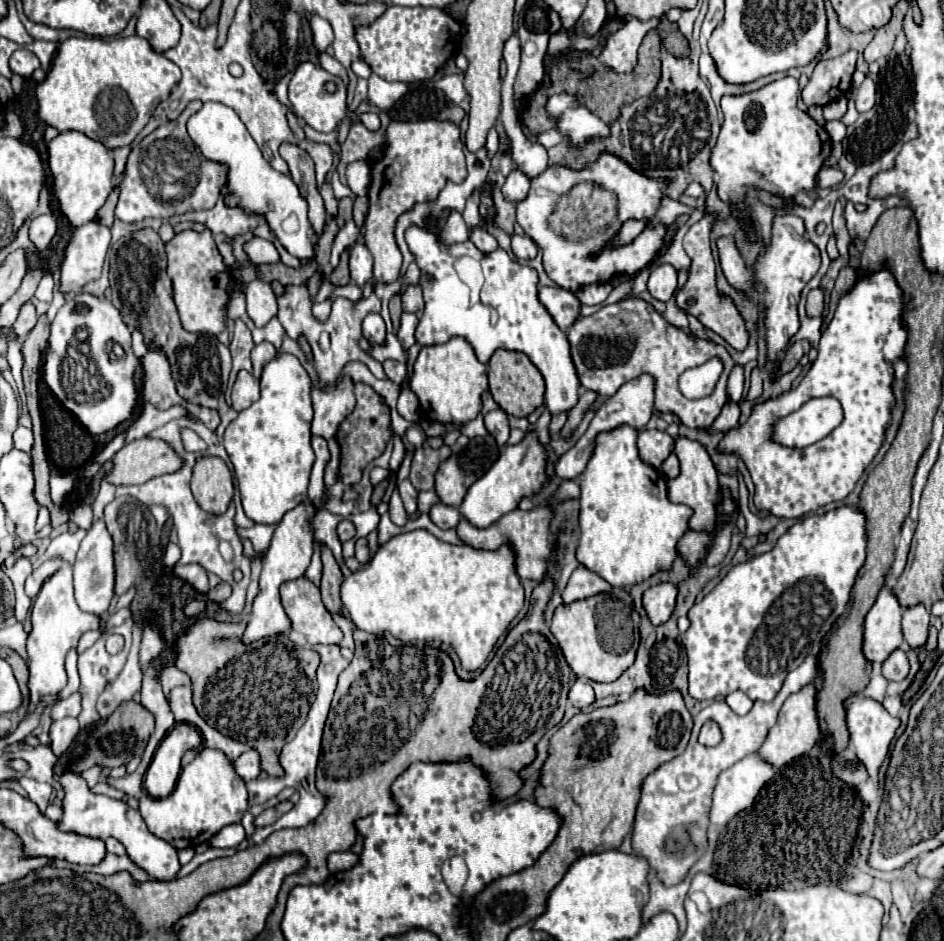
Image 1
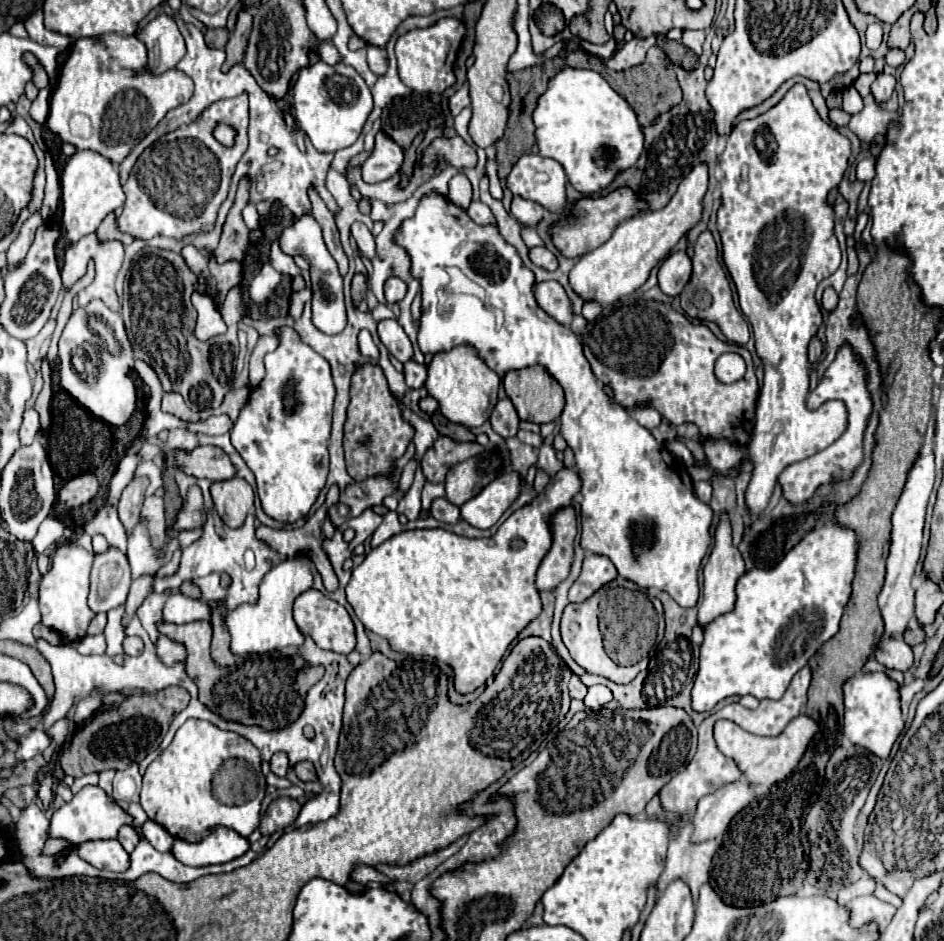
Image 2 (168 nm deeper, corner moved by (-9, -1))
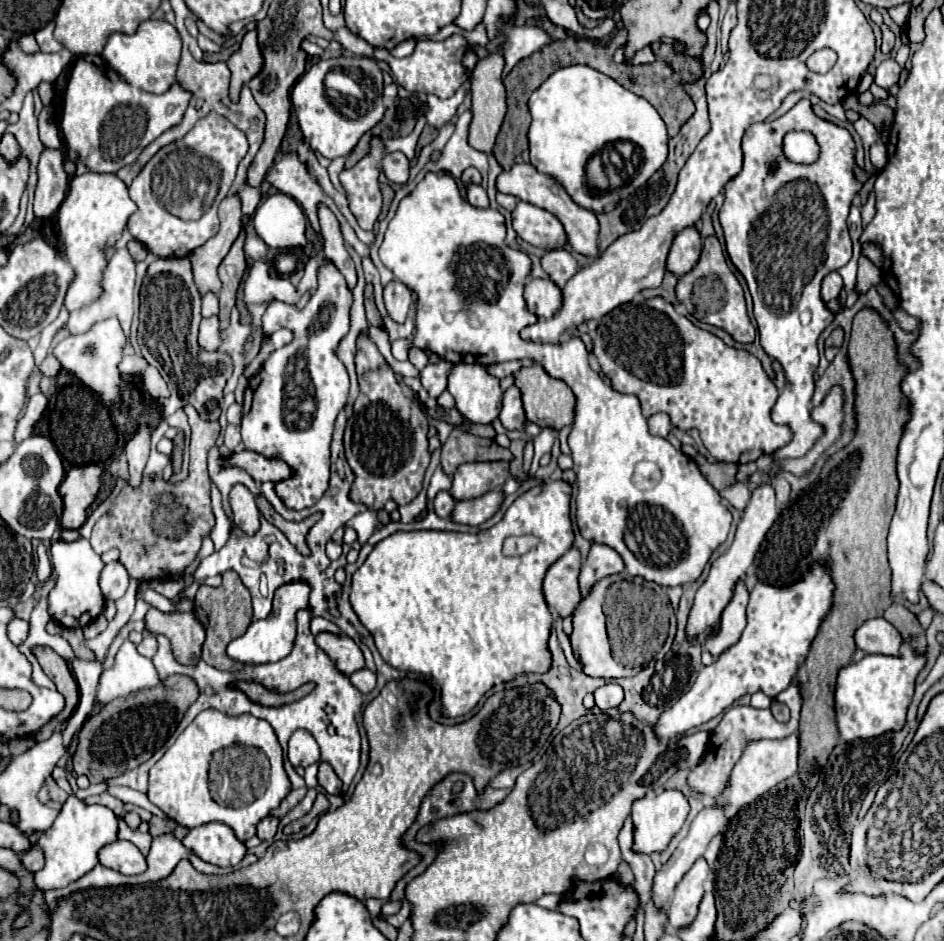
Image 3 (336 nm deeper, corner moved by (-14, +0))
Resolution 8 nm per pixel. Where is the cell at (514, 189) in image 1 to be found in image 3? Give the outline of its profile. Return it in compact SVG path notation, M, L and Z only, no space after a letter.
M528 202L516 204L512 212L512 228L524 242L544 248L546 252L562 250L568 240L562 222L554 214Z

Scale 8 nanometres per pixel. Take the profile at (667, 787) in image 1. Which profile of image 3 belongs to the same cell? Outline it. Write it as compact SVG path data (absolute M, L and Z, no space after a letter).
M796 680L776 696L780 702L788 704L790 708L790 720L788 722L778 722L770 708L766 710L756 710L752 706L730 706L722 718L722 722L718 724L718 728L710 734L710 744L706 748L706 754L702 758L702 762L690 772L688 776L688 784L692 786L692 790L704 794L704 796L710 796L714 798L716 794L720 794L720 790L728 784L728 778L730 778L730 772L734 768L734 764L740 760L742 752L744 752L744 746L748 742L754 742L754 740L782 740L794 732L798 732L798 718L800 718L800 706L802 706L802 696L798 692L798 684Z

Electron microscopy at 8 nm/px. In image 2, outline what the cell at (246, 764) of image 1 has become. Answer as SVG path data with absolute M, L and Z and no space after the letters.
M275 753L275 755L271 757L269 765L271 765L271 771L273 771L277 777L285 777L285 773L287 773L287 769L289 769L287 755L283 755L283 753Z

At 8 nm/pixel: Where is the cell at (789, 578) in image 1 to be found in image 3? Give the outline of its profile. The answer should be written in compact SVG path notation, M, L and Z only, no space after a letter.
M820 564L808 568L800 582L786 588L774 588L758 582L750 592L748 626L744 628L742 638L718 660L702 668L690 690L658 716L658 722L652 726L656 738L660 742L668 742L686 734L690 728L718 716L744 694L762 690L766 696L774 698L786 690L804 662L824 614L828 614L832 606L832 590L834 586L828 568Z

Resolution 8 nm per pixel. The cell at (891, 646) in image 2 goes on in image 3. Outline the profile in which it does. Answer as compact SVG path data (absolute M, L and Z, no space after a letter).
M884 618L862 622L854 632L856 646L868 654L898 654L902 636Z

